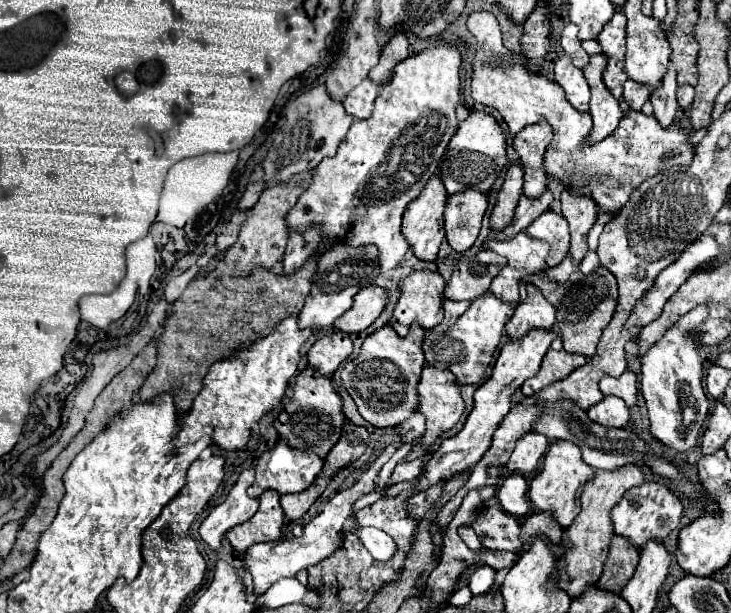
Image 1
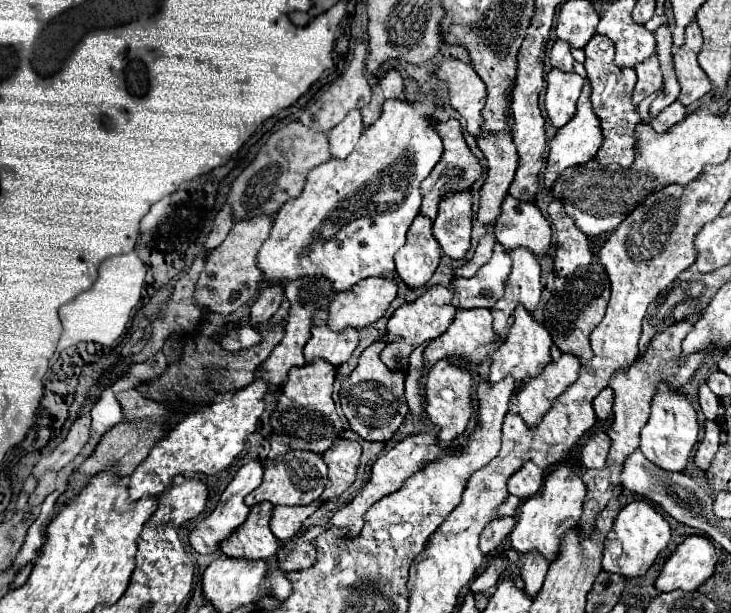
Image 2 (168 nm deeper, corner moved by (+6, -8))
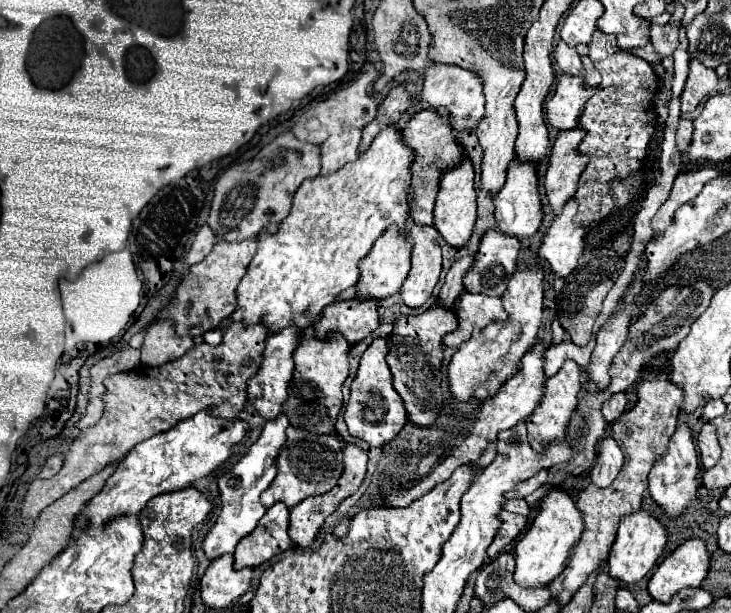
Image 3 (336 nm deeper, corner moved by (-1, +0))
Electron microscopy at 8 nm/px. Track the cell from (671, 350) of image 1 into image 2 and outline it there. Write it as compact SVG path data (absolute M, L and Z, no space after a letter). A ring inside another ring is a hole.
M656 382L654 386L656 394L652 398L652 414L640 432L640 450L652 464L670 472L682 472L688 464L692 446L698 440L698 414L690 396L680 388L674 390L668 382Z

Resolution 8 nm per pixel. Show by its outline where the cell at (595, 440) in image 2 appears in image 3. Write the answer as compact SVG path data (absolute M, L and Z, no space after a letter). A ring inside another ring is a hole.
M605 438L599 442L599 456L597 462L591 470L591 480L597 488L609 488L615 480L615 476L619 474L623 466L623 452L621 448L615 444L613 438Z

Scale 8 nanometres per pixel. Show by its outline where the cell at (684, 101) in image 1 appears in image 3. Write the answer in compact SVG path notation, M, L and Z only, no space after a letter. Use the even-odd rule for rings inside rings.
M681 118L681 120L679 120L679 126L677 126L677 146L679 146L679 150L683 152L683 160L685 160L685 162L687 162L685 152L687 152L689 144L691 144L691 134L693 134L693 122Z

